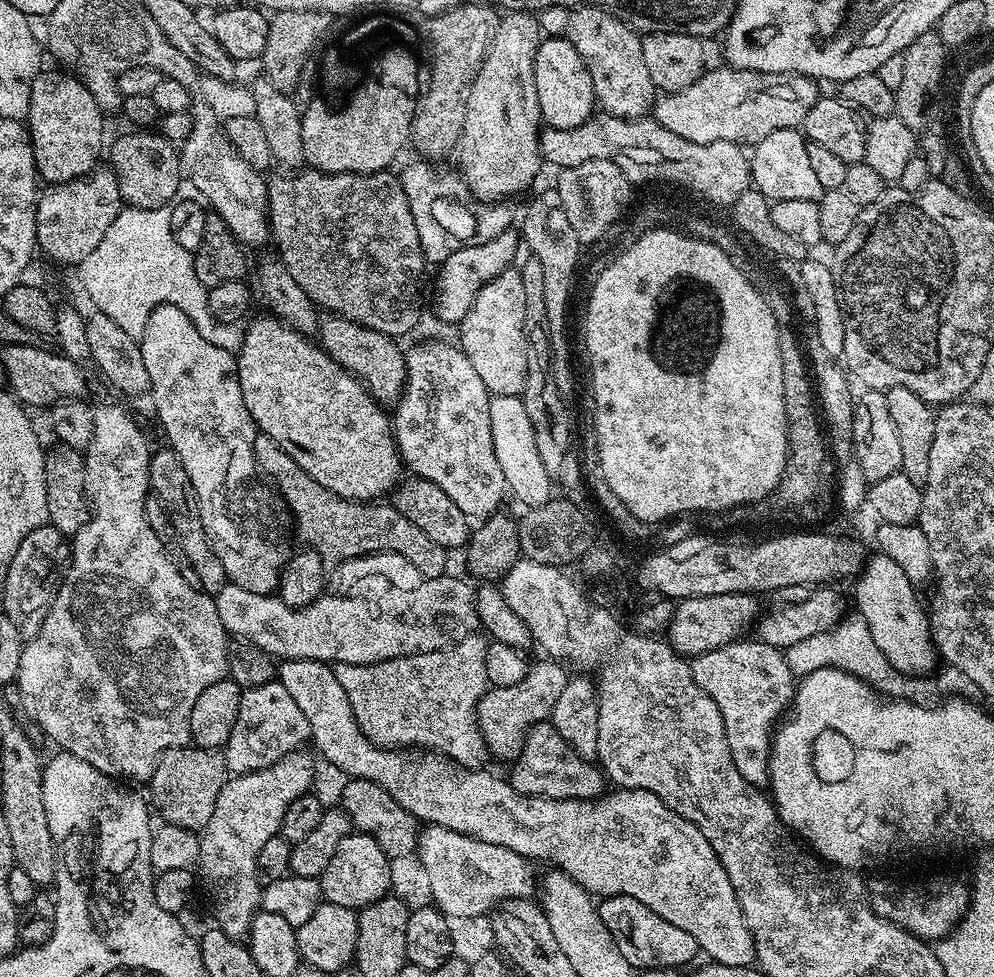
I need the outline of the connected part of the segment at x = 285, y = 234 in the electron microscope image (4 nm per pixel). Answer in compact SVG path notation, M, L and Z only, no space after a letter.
M305 167L293 171L288 176L271 177L268 180L268 219L274 240L280 243L279 257L283 260L286 270L294 277L294 282L306 290L317 309L328 314L346 318L355 324L366 326L370 330L378 330L393 338L401 338L407 332L415 333L422 319L420 313L420 287L424 284L424 260L426 254L418 238L418 226L414 226L414 214L410 214L410 202L406 202L406 190L402 190L402 182L395 171L385 170L370 174L350 174L349 172L319 172L317 168Z

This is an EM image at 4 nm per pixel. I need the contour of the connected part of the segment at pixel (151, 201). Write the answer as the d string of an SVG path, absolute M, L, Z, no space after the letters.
M134 130L111 141L110 167L116 176L120 199L130 208L163 208L177 199L182 178L181 153L172 140L152 130Z

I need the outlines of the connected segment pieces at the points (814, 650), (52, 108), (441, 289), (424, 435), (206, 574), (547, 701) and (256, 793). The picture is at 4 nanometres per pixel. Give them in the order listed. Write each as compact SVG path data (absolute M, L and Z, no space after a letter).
M858 614L845 615L844 619L837 622L830 630L822 634L814 634L814 638L802 638L802 642L794 642L786 650L788 665L793 677L803 678L810 673L823 668L837 668L843 672L849 672L864 680L877 693L894 700L908 700L911 704L933 705L945 698L968 698L977 691L976 684L966 678L958 669L944 666L937 674L925 674L923 676L908 676L902 670L890 666L890 658L878 650L874 638L870 635L870 626Z
M41 71L32 83L26 117L36 170L39 179L48 186L85 179L101 163L100 151L106 148L105 113L100 111L98 102L94 102L94 94L90 94L83 80L64 72Z
M511 228L490 242L473 248L456 249L454 254L450 254L450 257L441 260L434 282L433 315L447 324L458 324L464 320L481 289L513 265L512 260L518 252L518 244L520 248L519 233Z
M424 342L421 348L408 348L404 361L408 371L406 391L394 412L394 435L400 449L400 459L413 468L421 480L434 482L438 490L458 506L469 518L487 518L501 511L504 496L508 492L506 474L498 466L498 454L494 454L494 438L490 434L490 393L478 378L478 370L470 366L470 358L459 347L431 348Z
M164 446L161 452L158 450L152 452L148 479L155 499L168 510L168 517L172 519L172 525L178 534L178 542L182 542L182 551L186 553L186 558L190 558L190 566L194 566L194 570L198 573L200 591L209 594L220 592L229 584L226 570L222 570L222 562L218 562L218 554L214 554L206 538L206 530L202 526L202 514L198 510L194 486L190 486L186 466L182 466L178 454L172 451L171 447Z
M543 659L538 661L537 664L535 661L529 667L526 678L522 678L522 682L517 682L515 686L506 686L505 688L489 687L488 691L485 692L482 701L482 727L480 733L484 739L484 744L493 757L497 756L498 759L505 760L505 762L515 760L518 753L520 753L520 746L524 743L524 735L527 734L528 729L533 728L535 724L545 723L551 717L562 690L566 690L566 682L570 678L569 669L559 660Z
M297 750L286 754L278 762L262 770L241 772L225 780L222 794L218 794L218 802L214 802L214 814L210 814L210 822L206 822L206 826L199 833L198 884L201 889L204 887L204 896L212 907L212 916L216 919L213 920L215 927L221 928L234 940L243 941L247 937L252 920L260 908L262 885L260 877L256 874L256 863L258 854L262 851L262 842L270 842L270 838L280 835L286 806L290 806L294 798L305 795L311 789L308 787L311 786L312 775L316 772L317 757L311 751L309 752Z

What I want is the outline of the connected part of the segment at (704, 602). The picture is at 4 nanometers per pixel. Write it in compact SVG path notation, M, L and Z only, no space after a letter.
M742 592L691 596L681 600L675 605L676 609L673 607L670 612L670 619L666 625L667 643L684 658L700 656L704 652L718 650L722 646L731 644L743 633L740 631L748 623L751 625L757 619L756 600L755 595Z

